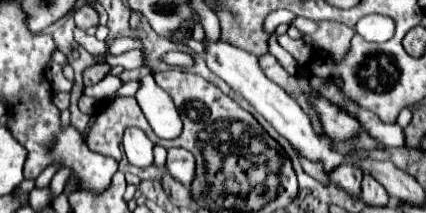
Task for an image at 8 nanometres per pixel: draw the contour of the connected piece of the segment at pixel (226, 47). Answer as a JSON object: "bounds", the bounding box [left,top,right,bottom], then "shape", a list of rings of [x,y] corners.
{"bounds":[203,37,344,174],"shape":[[[207,37],[203,39],[204,42],[204,60],[206,60],[206,66],[218,76],[222,78],[234,92],[238,92],[248,104],[252,104],[298,152],[300,156],[304,156],[306,160],[310,162],[316,162],[316,164],[322,164],[324,172],[330,174],[334,168],[338,168],[344,158],[340,156],[340,152],[336,152],[330,144],[330,140],[316,132],[308,114],[300,108],[300,104],[286,94],[286,90],[282,90],[276,82],[272,82],[260,68],[258,64],[258,58],[242,48],[236,48],[232,44],[228,44],[226,40],[218,38],[216,42],[208,40]]]}

